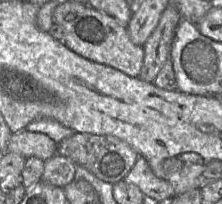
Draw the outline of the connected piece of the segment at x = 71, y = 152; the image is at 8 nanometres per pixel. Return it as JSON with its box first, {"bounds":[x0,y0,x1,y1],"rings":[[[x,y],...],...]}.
{"bounds":[58,132,139,184],"rings":[[[75,132],[58,143],[58,154],[89,170],[97,178],[115,184],[123,181],[135,165],[139,154],[125,141],[113,135]]]}

